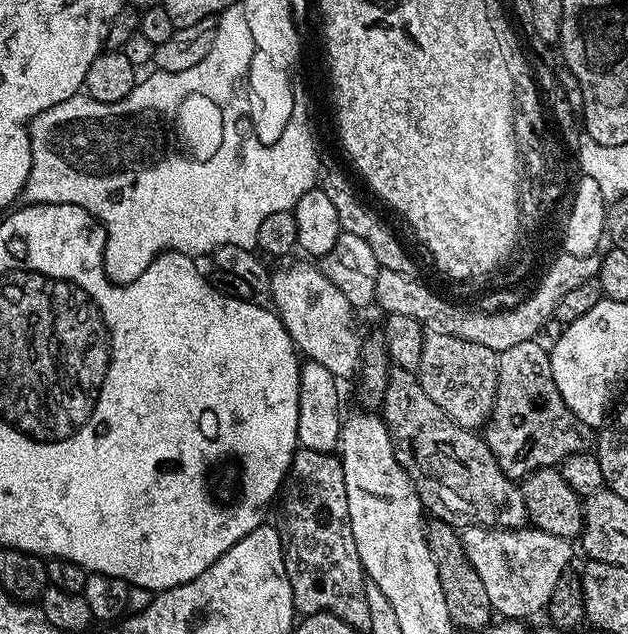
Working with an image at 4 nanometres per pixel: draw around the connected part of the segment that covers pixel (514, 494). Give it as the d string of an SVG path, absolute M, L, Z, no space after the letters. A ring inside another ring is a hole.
M390 370L383 402L383 420L390 434L395 458L414 483L424 510L430 516L433 514L434 520L449 523L458 529L498 526L506 531L516 531L524 528L529 523L529 517L522 488L508 479L503 469L499 469L499 461L495 461L495 453L491 453L484 438L476 430L460 427L443 409L434 407L427 393L421 395L421 399L417 399L417 407L413 407L413 399L409 399L409 391L413 391L413 387L409 387L409 383L417 379L412 371Z

